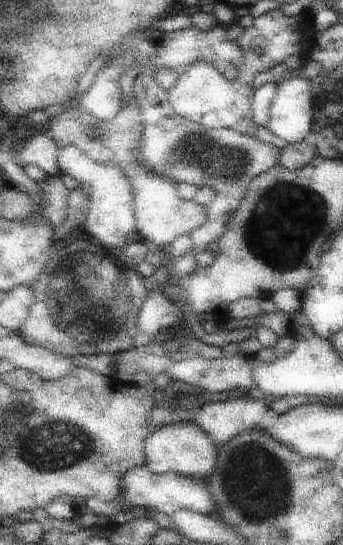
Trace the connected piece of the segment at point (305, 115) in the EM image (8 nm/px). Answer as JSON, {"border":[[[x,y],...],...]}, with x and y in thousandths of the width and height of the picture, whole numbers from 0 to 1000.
{"border":[[[883,138],[813,141],[808,171],[790,189],[790,207],[773,237],[831,262],[878,262],[907,255],[913,233],[913,182],[907,145]]]}

